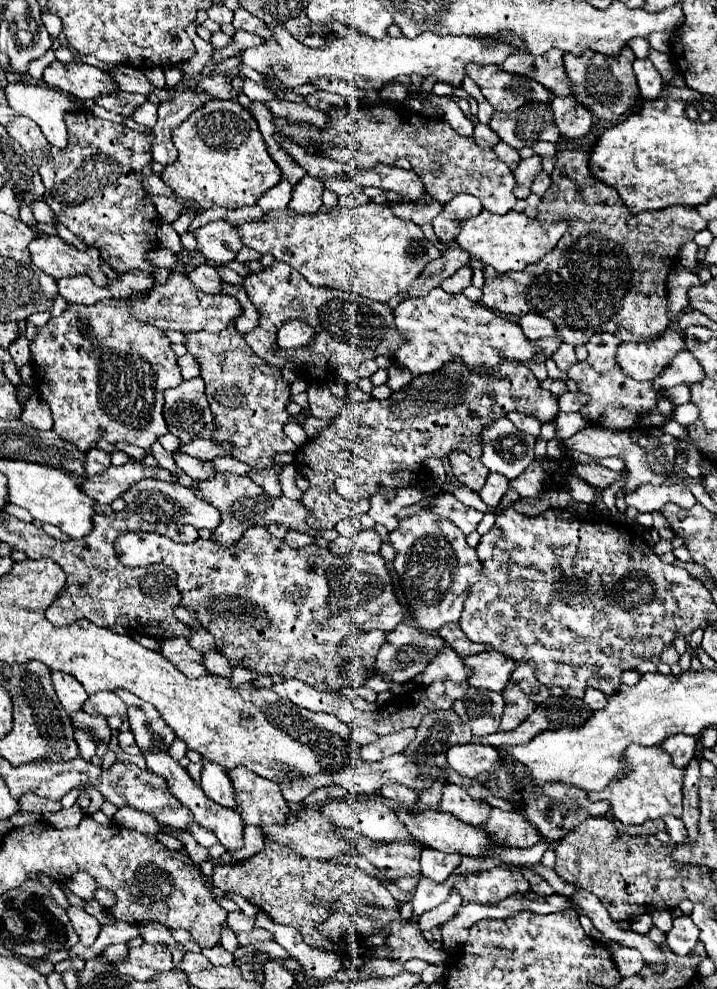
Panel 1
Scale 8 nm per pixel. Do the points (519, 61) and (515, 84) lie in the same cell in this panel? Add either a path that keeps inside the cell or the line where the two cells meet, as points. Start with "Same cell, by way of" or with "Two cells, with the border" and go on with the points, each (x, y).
Two cells, with the border (501, 66), (509, 73), (534, 79), (537, 83), (543, 85), (546, 90), (554, 94), (554, 96)

